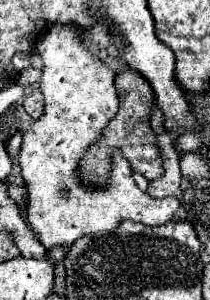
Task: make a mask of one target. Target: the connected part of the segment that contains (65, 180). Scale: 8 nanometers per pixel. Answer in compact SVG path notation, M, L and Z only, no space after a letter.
M51 26L51 28L47 28L47 30L37 38L37 44L35 44L35 46L37 46L39 56L43 58L43 74L41 74L41 80L39 80L39 88L41 88L41 92L43 92L43 96L45 96L45 112L43 112L43 116L41 116L39 120L35 120L35 122L29 126L27 132L23 134L23 144L21 144L21 152L19 152L19 164L21 164L21 174L23 174L23 180L25 180L25 186L27 186L27 190L29 190L29 198L27 198L27 218L29 218L29 226L39 234L41 244L43 244L47 250L51 250L51 248L55 248L55 246L71 248L79 238L83 238L83 236L95 238L95 236L99 236L99 234L113 232L113 230L117 230L119 224L125 222L125 220L141 222L141 224L147 224L147 226L161 226L161 224L171 222L171 220L173 220L173 214L181 208L181 200L169 198L169 196L167 196L167 198L151 198L149 194L141 192L141 190L137 188L133 176L131 176L129 162L127 162L119 152L115 152L115 156L113 156L113 176L111 176L111 182L107 184L107 188L101 188L101 190L87 190L87 188L81 186L79 176L77 176L77 162L79 162L79 158L83 156L83 152L85 152L93 142L97 142L99 132L107 126L107 122L109 122L109 120L117 114L117 110L119 110L117 92L115 92L115 72L113 72L111 68L107 68L99 58L95 58L95 56L87 50L87 44L85 44L81 38L75 36L75 30L73 30L71 26Z

